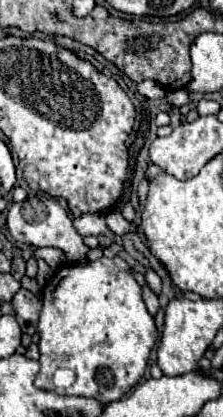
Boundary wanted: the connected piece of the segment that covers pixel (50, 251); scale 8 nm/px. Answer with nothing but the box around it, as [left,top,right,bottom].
[32,248,66,270]

